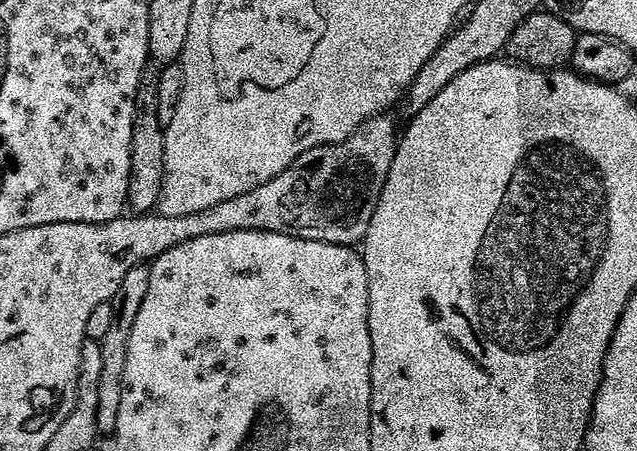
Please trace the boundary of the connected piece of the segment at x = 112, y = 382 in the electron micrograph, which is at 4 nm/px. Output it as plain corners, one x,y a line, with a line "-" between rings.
141,266
130,270
126,274
126,279
122,281
122,286
118,286
118,294
112,300
114,306
114,326
110,326
110,334
100,344
102,350
102,378
99,388
95,389
96,404
94,411
96,414
97,433
115,433
118,426
118,410
122,406
122,390
124,371
126,370
126,358
128,357
128,343
132,334
134,322
138,322
138,310
142,310
142,302
146,302
146,293
150,290
150,267

